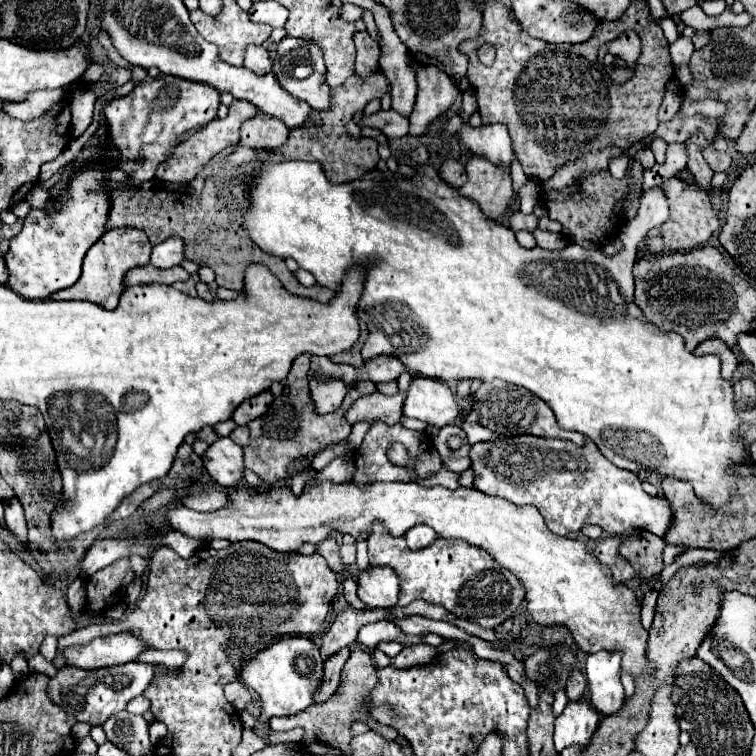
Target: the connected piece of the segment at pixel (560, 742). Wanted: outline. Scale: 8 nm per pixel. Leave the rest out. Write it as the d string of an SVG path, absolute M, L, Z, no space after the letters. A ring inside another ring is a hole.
M579 698L565 706L565 710L555 720L555 748L563 750L571 744L589 744L601 714L589 704L589 700Z

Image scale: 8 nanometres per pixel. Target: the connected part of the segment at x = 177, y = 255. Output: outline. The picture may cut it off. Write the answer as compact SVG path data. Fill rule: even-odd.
M173 236L173 240L165 240L157 246L153 246L153 252L151 252L153 266L171 268L171 266L177 266L181 260L183 260L183 244L175 236Z

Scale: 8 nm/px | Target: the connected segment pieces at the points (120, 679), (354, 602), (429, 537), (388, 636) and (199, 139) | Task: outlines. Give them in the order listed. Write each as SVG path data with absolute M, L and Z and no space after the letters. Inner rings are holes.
M129 662L123 666L111 666L99 670L81 670L75 666L65 666L53 678L49 678L47 696L53 704L61 706L77 720L97 726L103 724L109 716L125 710L129 700L143 694L143 690L153 682L153 676L155 676L155 666L141 662Z
M351 576L347 580L343 580L343 590L345 590L345 600L347 600L349 606L365 608L365 604L357 598L357 584L351 580Z
M413 526L413 528L405 534L407 546L409 546L411 550L421 550L421 548L429 546L435 538L437 538L437 534L435 534L433 528L429 528L429 526Z
M387 620L381 622L373 622L373 624L365 624L359 628L357 634L357 644L365 646L365 648L375 648L379 642L387 642L387 640L395 640L399 636L399 628Z
M233 100L233 104L229 106L229 114L225 118L215 118L213 122L209 122L205 128L201 128L199 132L195 132L191 138L187 138L185 142L181 142L175 148L175 154L171 156L171 160L165 160L157 168L157 180L183 182L183 184L191 182L195 178L195 174L199 174L199 170L203 170L203 166L215 154L219 154L223 148L235 146L239 142L239 126L241 126L241 122L245 122L247 118L251 118L255 114L257 114L257 108L253 108L253 104L249 104L245 100Z

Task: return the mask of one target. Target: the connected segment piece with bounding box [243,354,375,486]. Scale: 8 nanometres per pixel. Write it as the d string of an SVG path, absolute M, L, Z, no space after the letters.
M301 354L293 366L289 376L283 382L283 394L273 400L269 406L269 412L253 422L247 424L251 432L249 444L243 448L243 462L245 468L253 470L265 484L269 486L287 486L291 482L291 464L297 460L313 458L317 452L321 452L327 446L339 444L347 440L351 434L351 426L343 418L347 408L361 396L373 394L375 384L373 382L357 382L345 396L341 408L337 414L325 414L319 416L313 412L313 404L309 400L309 386L307 386L307 370L309 370L309 354Z

